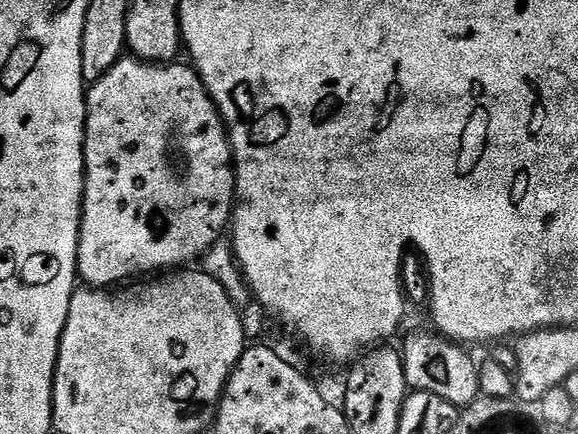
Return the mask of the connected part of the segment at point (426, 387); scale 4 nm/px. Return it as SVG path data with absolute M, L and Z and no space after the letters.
M438 333L411 334L401 345L405 380L412 391L439 396L452 406L464 408L480 397L479 366L460 343L452 342Z

